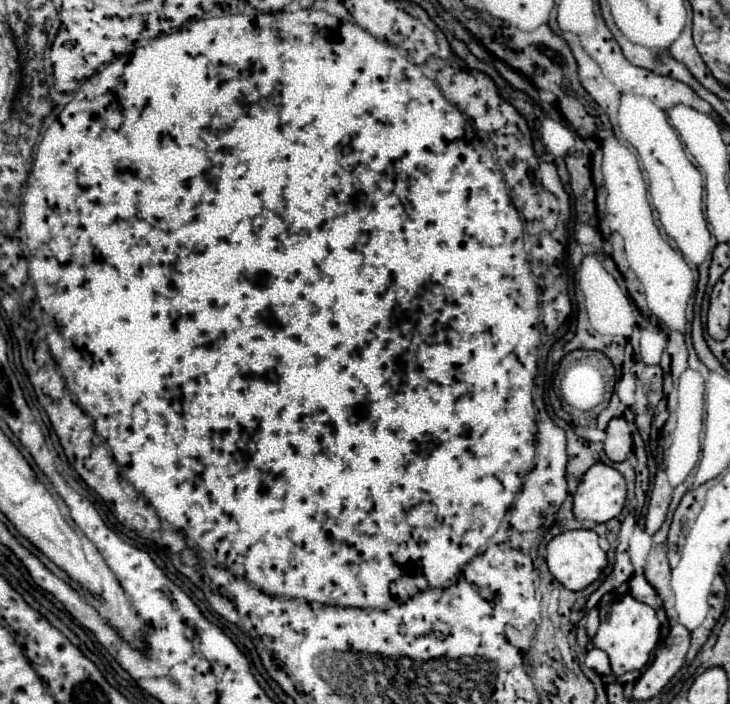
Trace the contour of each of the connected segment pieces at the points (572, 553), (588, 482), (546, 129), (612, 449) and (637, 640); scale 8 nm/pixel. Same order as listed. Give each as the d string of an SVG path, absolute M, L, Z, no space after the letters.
M576 529L576 531L564 531L556 535L548 547L546 547L546 561L550 567L550 573L570 591L582 591L592 581L596 581L604 567L608 565L606 553L598 545L598 535L590 529Z
M594 463L584 473L584 477L574 493L574 516L578 521L588 519L594 523L606 523L622 513L624 501L626 501L626 481L624 481L622 473L610 465Z
M544 119L540 133L546 151L552 153L554 157L564 157L568 149L574 145L574 131L562 121Z
M614 417L606 427L604 452L610 461L624 461L632 449L632 435L624 417Z
M626 593L606 607L606 615L604 607L600 607L600 627L592 643L594 647L608 653L614 675L622 675L626 671L642 669L648 663L650 653L658 643L658 637L660 637L660 621L656 617L656 611L650 605Z

